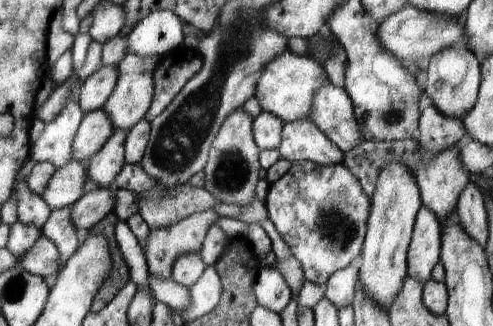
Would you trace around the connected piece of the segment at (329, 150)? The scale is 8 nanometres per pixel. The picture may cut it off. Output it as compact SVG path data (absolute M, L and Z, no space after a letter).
M310 118L284 124L281 145L278 147L281 158L294 161L314 161L321 165L343 164L344 153L319 129Z

